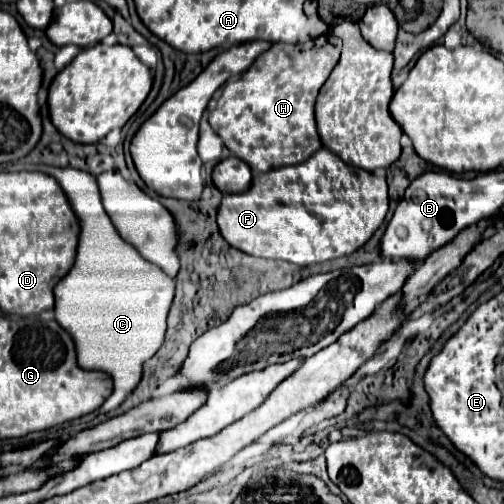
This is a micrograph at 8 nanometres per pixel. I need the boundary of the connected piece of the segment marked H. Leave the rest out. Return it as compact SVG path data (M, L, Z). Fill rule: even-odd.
M328 33L320 35L314 41L306 41L304 47L286 47L282 43L270 43L270 49L264 51L248 71L242 73L240 81L228 81L222 97L218 99L218 107L210 113L210 125L220 135L224 145L232 155L242 159L252 167L252 171L264 173L284 165L296 165L306 161L312 153L322 147L318 137L316 119L314 119L314 103L320 87L326 83L328 75L336 67L340 59L342 41Z

